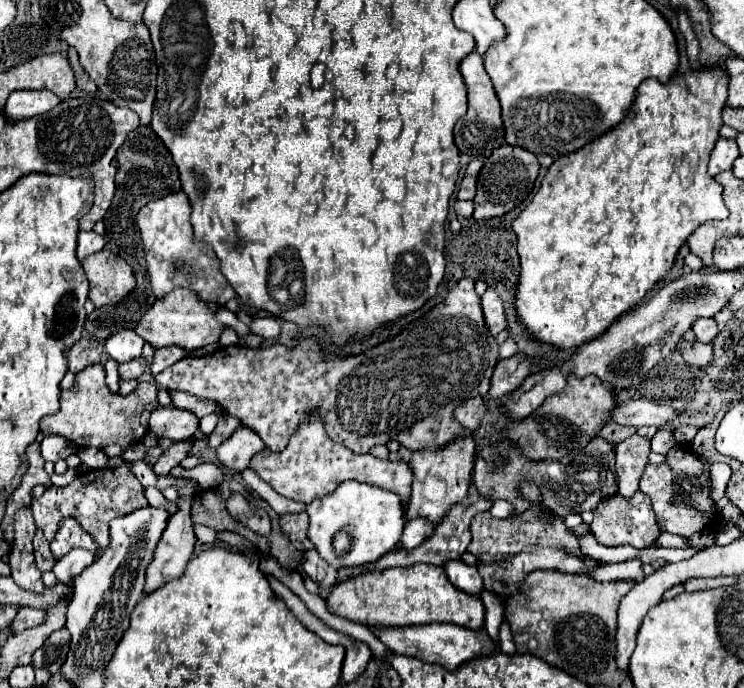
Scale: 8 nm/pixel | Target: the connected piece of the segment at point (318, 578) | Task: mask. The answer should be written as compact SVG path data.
M307 550L303 556L303 570L307 572L307 576L319 584L323 584L325 590L319 592L321 598L327 598L331 584L335 584L337 578L337 570L331 568L331 564L327 564L319 554L315 554L315 550Z

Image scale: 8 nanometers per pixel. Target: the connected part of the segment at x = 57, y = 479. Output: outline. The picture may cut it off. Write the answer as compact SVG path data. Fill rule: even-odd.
M68 468L67 471L62 474L53 473L50 477L51 484L59 487L64 487L73 482L78 473L75 468Z

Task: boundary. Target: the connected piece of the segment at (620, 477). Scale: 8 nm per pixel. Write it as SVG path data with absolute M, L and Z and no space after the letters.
M633 434L615 446L615 456L617 456L615 472L621 496L631 498L639 490L639 480L643 468L649 462L649 452L651 452L651 442L639 434Z

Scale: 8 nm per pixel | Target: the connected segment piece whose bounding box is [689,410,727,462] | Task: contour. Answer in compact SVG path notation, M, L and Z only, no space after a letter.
M721 410L721 412L715 416L715 420L713 420L709 426L701 428L701 430L697 432L697 436L693 438L693 442L689 444L689 450L691 450L693 454L697 454L701 462L707 462L707 460L711 460L711 462L717 462L717 460L725 462L725 458L715 450L715 430L719 428L719 422L721 422L721 418L723 418L725 414L727 414L727 410Z

